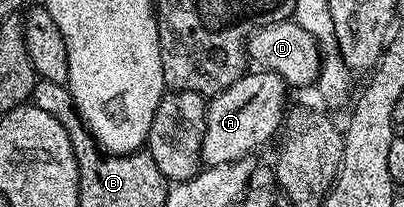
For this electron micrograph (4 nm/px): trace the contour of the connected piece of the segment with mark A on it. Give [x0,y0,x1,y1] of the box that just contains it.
[202,70,288,166]

